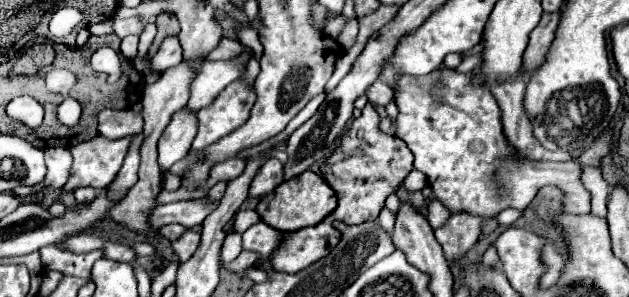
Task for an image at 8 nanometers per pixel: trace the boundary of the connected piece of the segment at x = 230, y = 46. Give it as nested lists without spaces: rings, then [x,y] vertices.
[[[224,38],[224,40],[220,42],[220,46],[208,54],[208,60],[230,60],[232,56],[238,56],[240,52],[248,52],[248,54],[253,55],[253,51],[250,50],[248,46],[244,46],[242,42]]]

